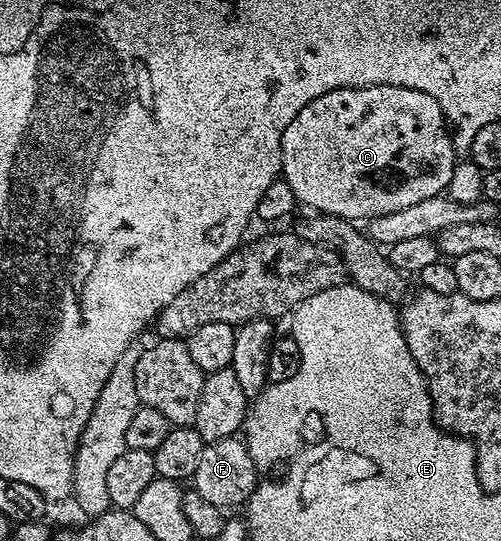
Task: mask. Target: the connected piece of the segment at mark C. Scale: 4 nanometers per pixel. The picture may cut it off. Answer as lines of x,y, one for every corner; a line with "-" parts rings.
390,84
331,90
307,102
307,106
291,118
291,126
283,130
281,176
287,186
291,186
298,205
306,204
317,214
368,222
374,216
404,210
414,202
423,202
423,198
440,196
446,191
455,165
455,140
451,132
449,137
448,131
440,99
425,90

